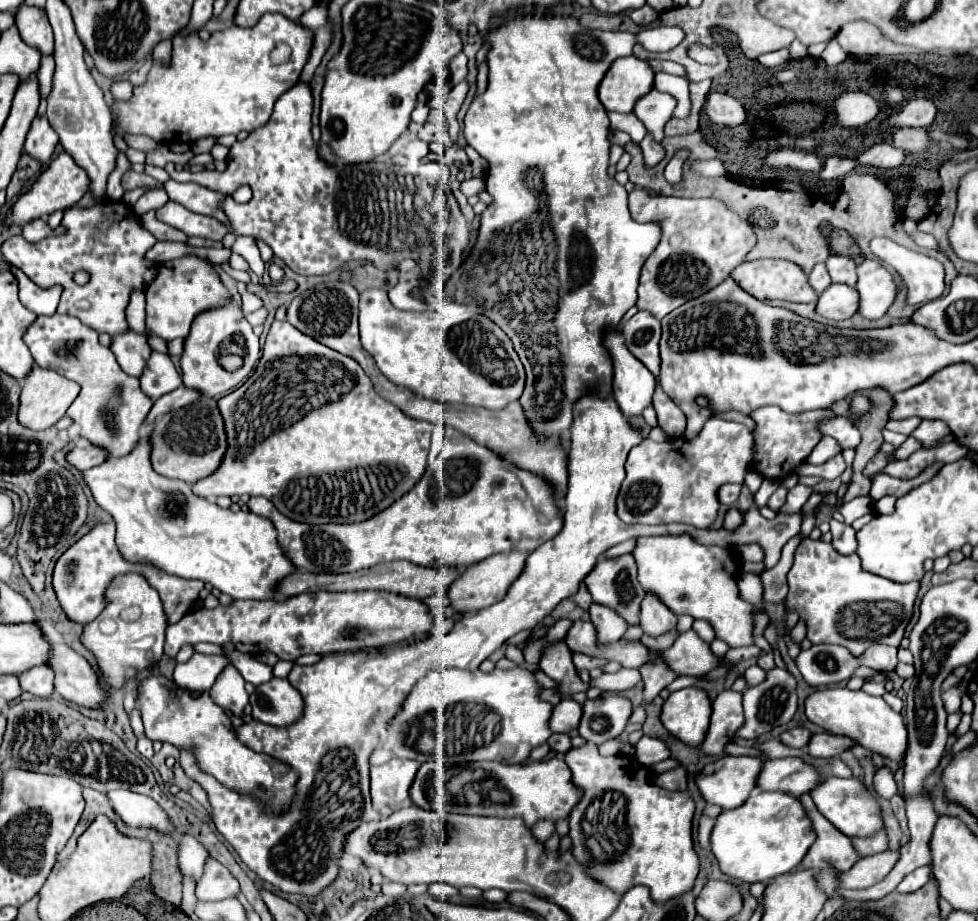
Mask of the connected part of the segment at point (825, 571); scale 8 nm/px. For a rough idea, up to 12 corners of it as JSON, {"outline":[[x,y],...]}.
{"outline":[[806,537],[784,611],[814,645],[900,645],[920,585]]}

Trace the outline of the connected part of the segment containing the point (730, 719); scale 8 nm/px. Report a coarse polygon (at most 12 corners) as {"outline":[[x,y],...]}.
{"outline":[[722,691],[712,703],[702,753],[720,757],[744,723],[742,695]]}

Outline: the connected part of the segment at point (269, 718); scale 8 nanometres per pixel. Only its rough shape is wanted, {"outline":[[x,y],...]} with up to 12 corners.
{"outline":[[288,679],[258,685],[250,695],[256,721],[288,727],[304,699]]}

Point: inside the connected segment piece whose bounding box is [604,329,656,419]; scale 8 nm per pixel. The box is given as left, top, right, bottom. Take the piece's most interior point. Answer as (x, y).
(633, 387)

